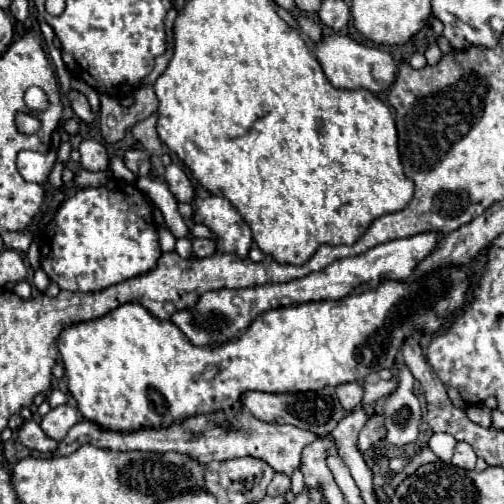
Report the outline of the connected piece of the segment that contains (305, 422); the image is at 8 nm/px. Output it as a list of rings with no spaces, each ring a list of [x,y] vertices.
[[[327,386],[327,388],[321,388],[317,392],[297,392],[297,394],[289,394],[289,392],[283,392],[283,394],[269,394],[269,392],[257,392],[257,390],[251,390],[251,392],[245,392],[241,396],[241,404],[251,410],[251,414],[263,422],[269,422],[269,424],[291,424],[291,426],[297,426],[297,428],[303,428],[303,430],[311,430],[315,434],[329,434],[337,422],[345,416],[339,400],[337,400],[337,394],[335,394],[335,388]]]

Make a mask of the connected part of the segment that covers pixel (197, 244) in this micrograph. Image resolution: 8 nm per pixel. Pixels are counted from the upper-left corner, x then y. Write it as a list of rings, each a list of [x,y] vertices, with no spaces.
[[[193,238],[193,254],[197,258],[207,258],[207,256],[213,256],[217,252],[213,240],[209,238]]]

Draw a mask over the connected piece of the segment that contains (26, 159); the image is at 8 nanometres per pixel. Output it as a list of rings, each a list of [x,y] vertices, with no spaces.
[[[53,148],[45,154],[41,154],[41,152],[21,152],[17,156],[19,174],[29,182],[47,182],[49,172],[55,164],[55,158],[57,158],[57,154],[55,154]]]

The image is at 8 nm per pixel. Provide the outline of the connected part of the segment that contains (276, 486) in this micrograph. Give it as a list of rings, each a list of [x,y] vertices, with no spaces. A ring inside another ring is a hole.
[[[275,474],[269,488],[267,488],[267,496],[279,496],[279,494],[285,494],[287,490],[291,488],[291,480],[287,476],[281,476],[281,474]]]

